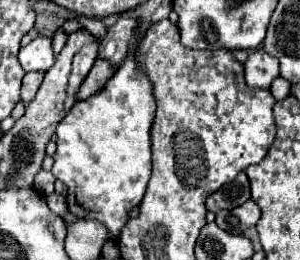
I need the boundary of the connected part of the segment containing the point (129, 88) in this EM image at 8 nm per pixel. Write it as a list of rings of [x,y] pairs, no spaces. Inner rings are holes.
[[[137,27],[129,53],[115,75],[105,83],[105,87],[101,87],[101,91],[97,91],[97,95],[85,101],[77,101],[57,125],[57,153],[53,157],[53,175],[67,185],[67,207],[77,219],[95,219],[103,223],[111,239],[119,237],[123,225],[129,221],[131,209],[141,203],[147,181],[151,177],[151,123],[157,111],[157,103],[153,95],[153,83],[149,81],[145,67],[137,59],[141,37],[143,33]]]

